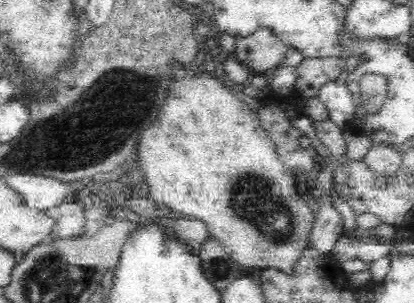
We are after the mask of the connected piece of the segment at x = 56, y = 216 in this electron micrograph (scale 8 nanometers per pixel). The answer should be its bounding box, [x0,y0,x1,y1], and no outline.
[46,202,87,241]

